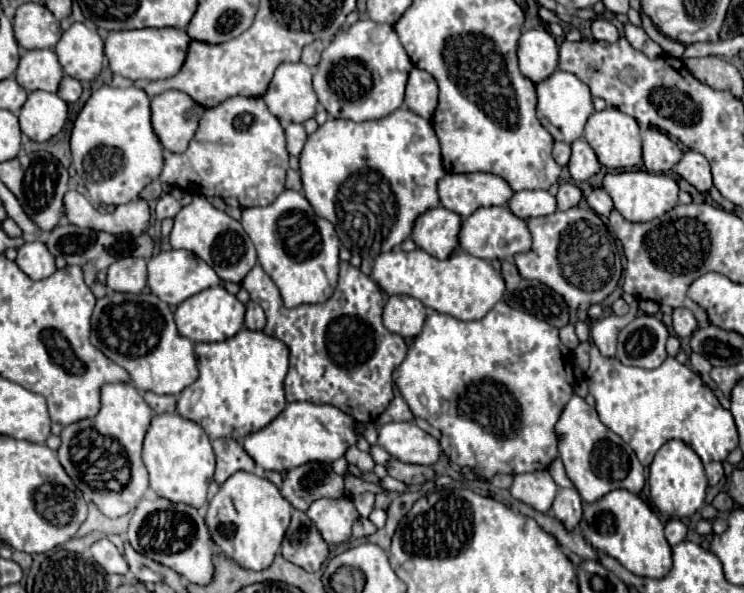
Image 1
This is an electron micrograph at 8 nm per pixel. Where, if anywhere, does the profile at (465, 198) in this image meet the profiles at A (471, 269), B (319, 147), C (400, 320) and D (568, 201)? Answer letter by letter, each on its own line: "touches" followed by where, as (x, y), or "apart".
A: apart
B: touches (436, 188)
C: apart
D: apart

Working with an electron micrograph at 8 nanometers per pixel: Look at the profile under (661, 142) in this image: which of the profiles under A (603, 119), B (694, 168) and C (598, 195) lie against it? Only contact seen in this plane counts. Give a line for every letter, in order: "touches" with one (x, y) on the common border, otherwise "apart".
A: touches (641, 146)
B: touches (678, 162)
C: apart

